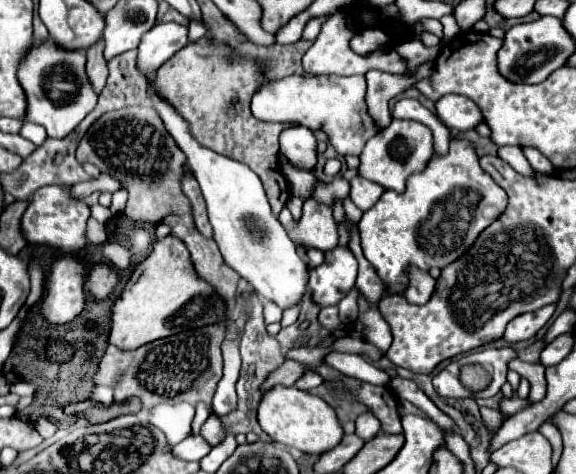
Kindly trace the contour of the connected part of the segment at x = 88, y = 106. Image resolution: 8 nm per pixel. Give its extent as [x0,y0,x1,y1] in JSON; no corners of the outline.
[18,40,98,138]

